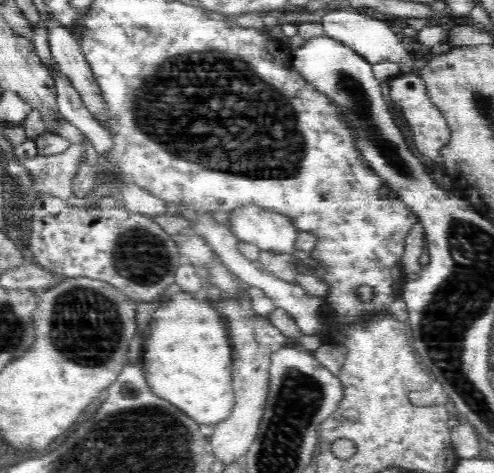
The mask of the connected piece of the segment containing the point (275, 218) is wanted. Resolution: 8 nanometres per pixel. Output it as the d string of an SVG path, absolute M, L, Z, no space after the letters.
M244 205L232 209L229 213L228 223L230 230L244 243L255 244L259 249L275 253L287 253L293 255L295 240L299 230L292 221L282 213L265 209L257 205Z

